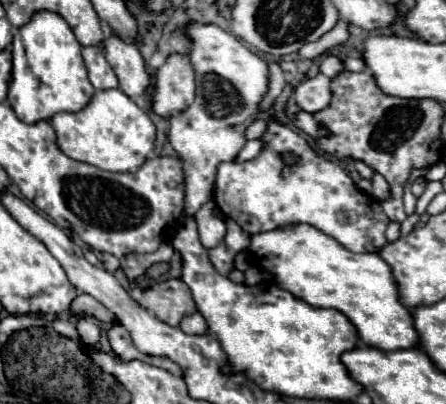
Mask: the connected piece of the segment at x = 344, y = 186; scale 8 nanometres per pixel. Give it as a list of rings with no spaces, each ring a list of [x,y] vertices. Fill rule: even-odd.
[[[277,117],[267,119],[267,131],[263,133],[261,141],[263,149],[255,159],[245,163],[221,163],[217,167],[213,201],[227,219],[233,219],[249,235],[273,231],[287,223],[309,223],[355,253],[377,253],[387,245],[385,229],[389,225],[389,217],[383,211],[377,211],[377,201],[363,193],[337,163],[317,155],[299,133],[285,127],[281,121],[277,121]],[[283,153],[297,157],[297,163],[283,163]]]

